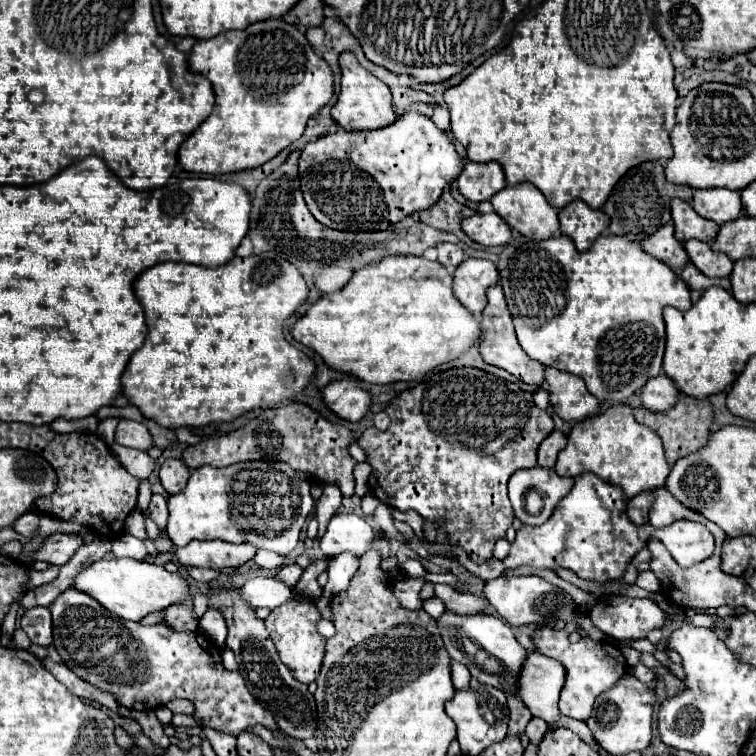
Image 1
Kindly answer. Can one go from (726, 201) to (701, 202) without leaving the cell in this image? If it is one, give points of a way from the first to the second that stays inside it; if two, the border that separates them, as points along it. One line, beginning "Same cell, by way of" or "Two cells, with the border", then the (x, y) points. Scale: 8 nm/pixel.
Same cell, by way of (709, 197)

